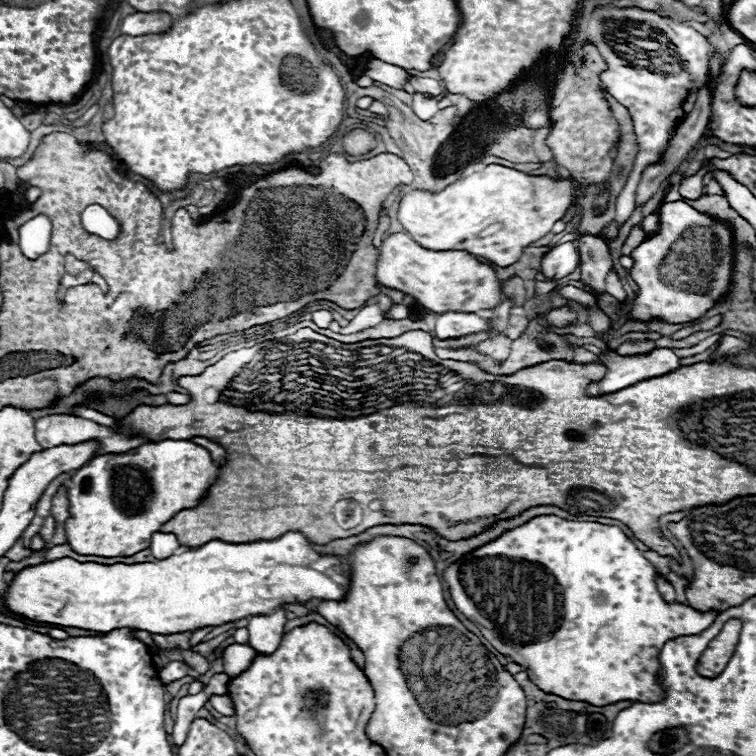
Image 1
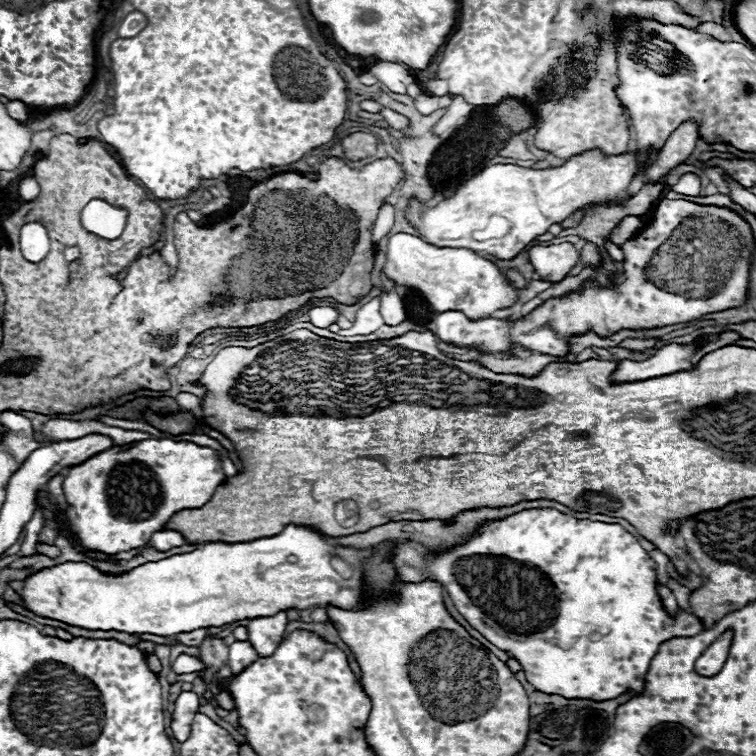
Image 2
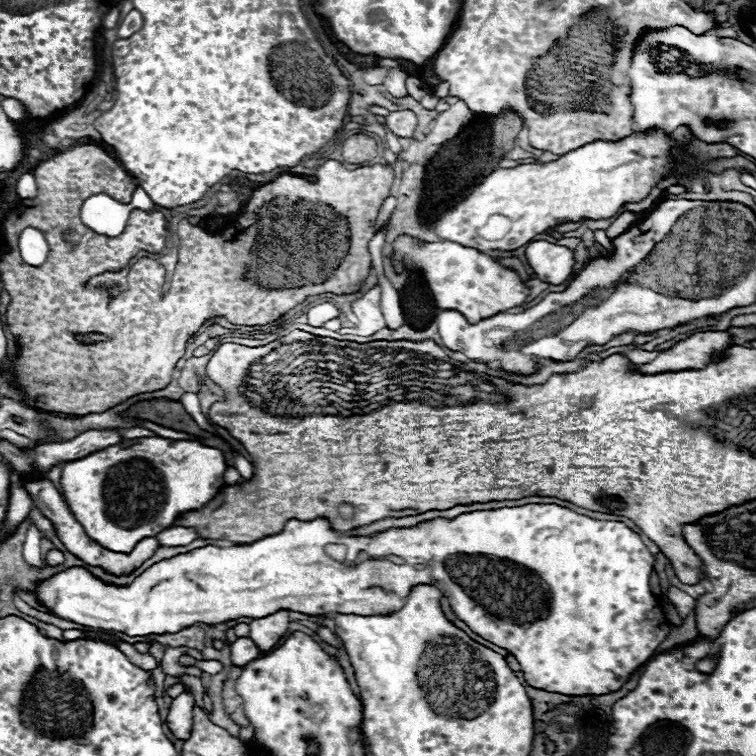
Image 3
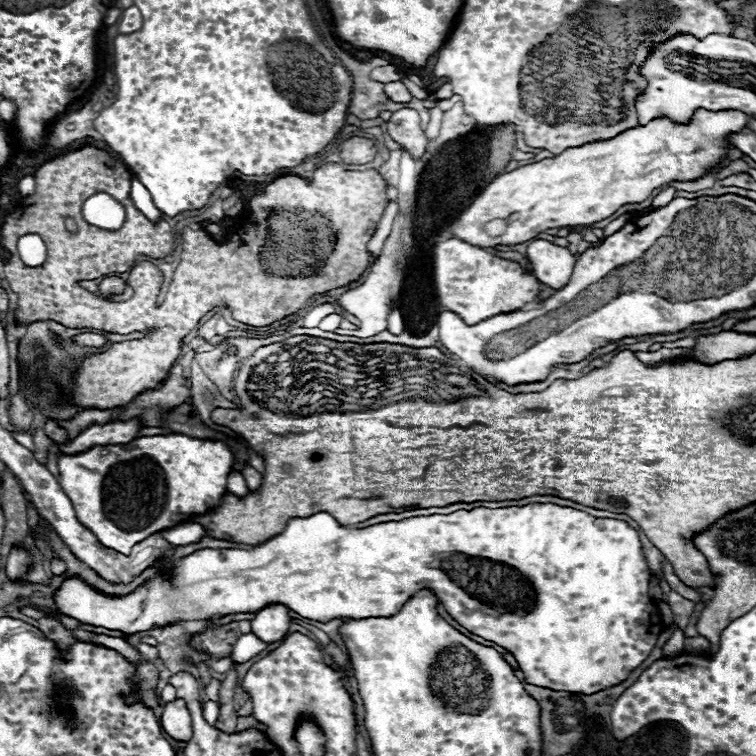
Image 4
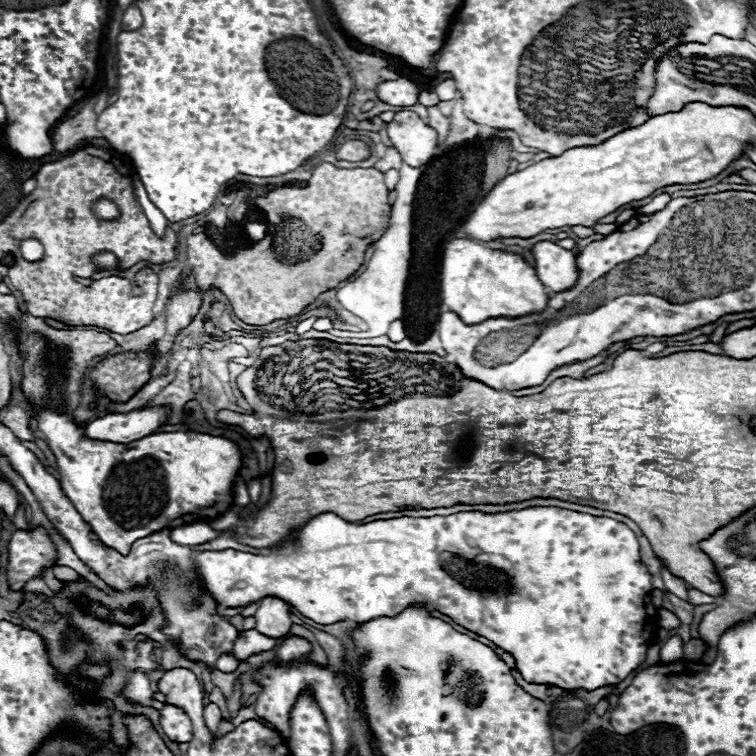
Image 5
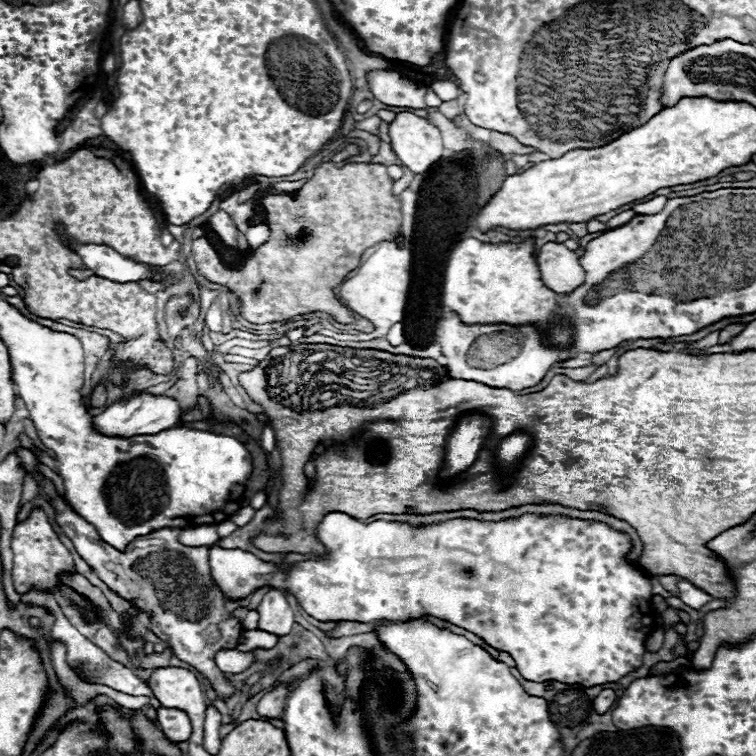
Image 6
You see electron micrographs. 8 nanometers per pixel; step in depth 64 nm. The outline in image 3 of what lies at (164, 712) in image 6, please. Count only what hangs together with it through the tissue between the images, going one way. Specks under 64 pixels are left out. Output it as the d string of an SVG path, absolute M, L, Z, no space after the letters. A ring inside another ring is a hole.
M180 694L172 700L172 706L168 708L168 730L180 738L188 740L192 732L192 708L194 708L194 696L192 694Z

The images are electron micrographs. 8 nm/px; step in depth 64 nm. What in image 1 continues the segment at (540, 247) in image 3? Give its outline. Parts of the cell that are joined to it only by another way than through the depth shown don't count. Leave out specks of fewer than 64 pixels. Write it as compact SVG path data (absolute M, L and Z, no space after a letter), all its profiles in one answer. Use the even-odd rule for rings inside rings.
M564 242L548 250L540 260L540 272L548 280L560 280L578 266L578 250L572 242Z

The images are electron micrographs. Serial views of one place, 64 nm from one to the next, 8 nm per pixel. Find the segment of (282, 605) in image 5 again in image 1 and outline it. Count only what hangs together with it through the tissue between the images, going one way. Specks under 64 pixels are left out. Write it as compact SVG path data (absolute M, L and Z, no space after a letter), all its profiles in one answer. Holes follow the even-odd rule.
M276 610L266 616L252 616L248 624L248 644L258 654L272 654L284 636L286 612Z

